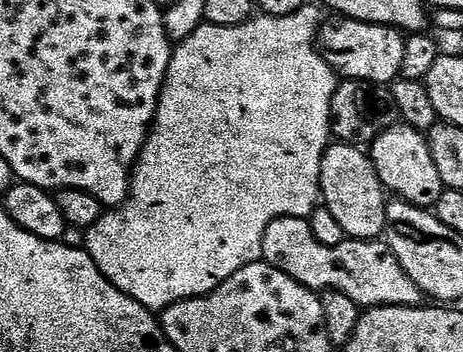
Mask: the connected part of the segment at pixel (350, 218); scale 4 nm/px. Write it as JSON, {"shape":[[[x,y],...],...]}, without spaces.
{"shape":[[[339,141],[326,147],[320,168],[320,198],[324,207],[332,212],[332,216],[343,228],[347,239],[378,240],[386,233],[388,192],[383,188],[380,176],[376,176],[376,168],[369,153],[365,149],[357,150],[356,147],[357,145]]]}

